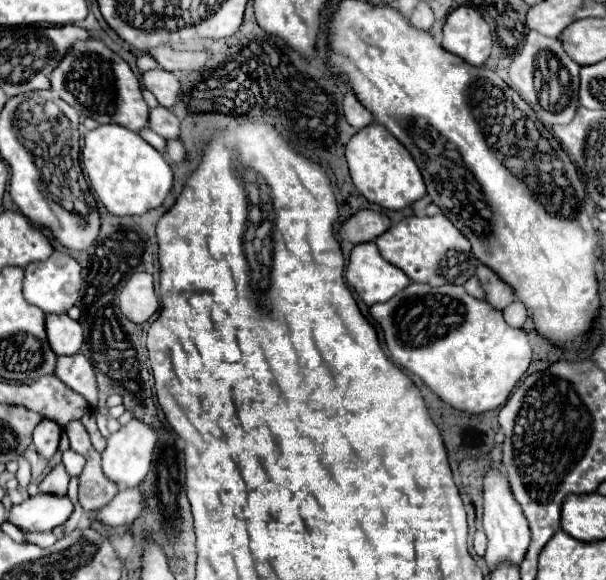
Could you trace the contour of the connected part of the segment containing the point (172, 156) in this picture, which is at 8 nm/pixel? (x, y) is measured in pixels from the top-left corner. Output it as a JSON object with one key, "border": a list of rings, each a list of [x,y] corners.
{"border":[[[166,140],[166,150],[164,150],[164,156],[172,162],[182,162],[184,160],[184,146],[178,142],[178,140]]]}

